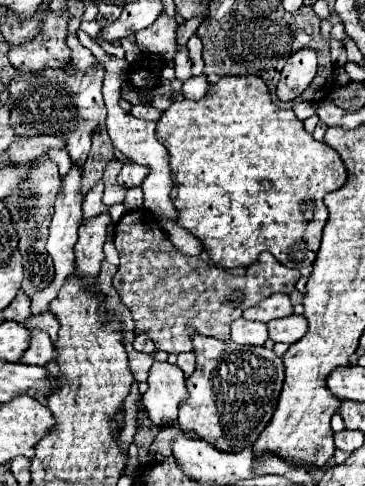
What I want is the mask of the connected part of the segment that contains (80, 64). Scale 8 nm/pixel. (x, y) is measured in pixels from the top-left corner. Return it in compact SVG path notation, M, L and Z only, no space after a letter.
M68 34L66 44L68 44L70 50L72 50L72 64L74 64L78 70L84 72L84 70L90 70L90 68L96 66L96 58L92 56L92 52L90 52L88 48L84 48L84 46L80 44L80 40L76 38L76 34Z

